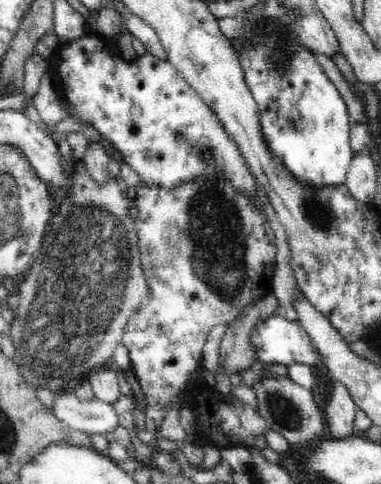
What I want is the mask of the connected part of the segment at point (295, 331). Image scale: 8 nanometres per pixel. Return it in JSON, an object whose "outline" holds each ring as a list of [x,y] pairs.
{"outline":[[[272,314],[262,322],[258,322],[249,332],[248,340],[256,358],[264,365],[288,366],[302,363],[314,367],[314,364],[318,364],[319,352],[312,344],[308,333],[302,330],[302,325],[298,321],[286,319],[282,315]]]}

